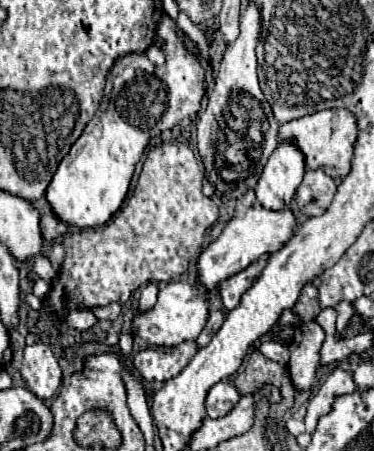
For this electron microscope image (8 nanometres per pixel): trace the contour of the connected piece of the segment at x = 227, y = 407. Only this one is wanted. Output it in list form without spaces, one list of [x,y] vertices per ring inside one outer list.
[[[219,382],[215,384],[205,400],[205,410],[209,418],[221,418],[231,412],[231,408],[239,402],[239,392],[231,382]]]

